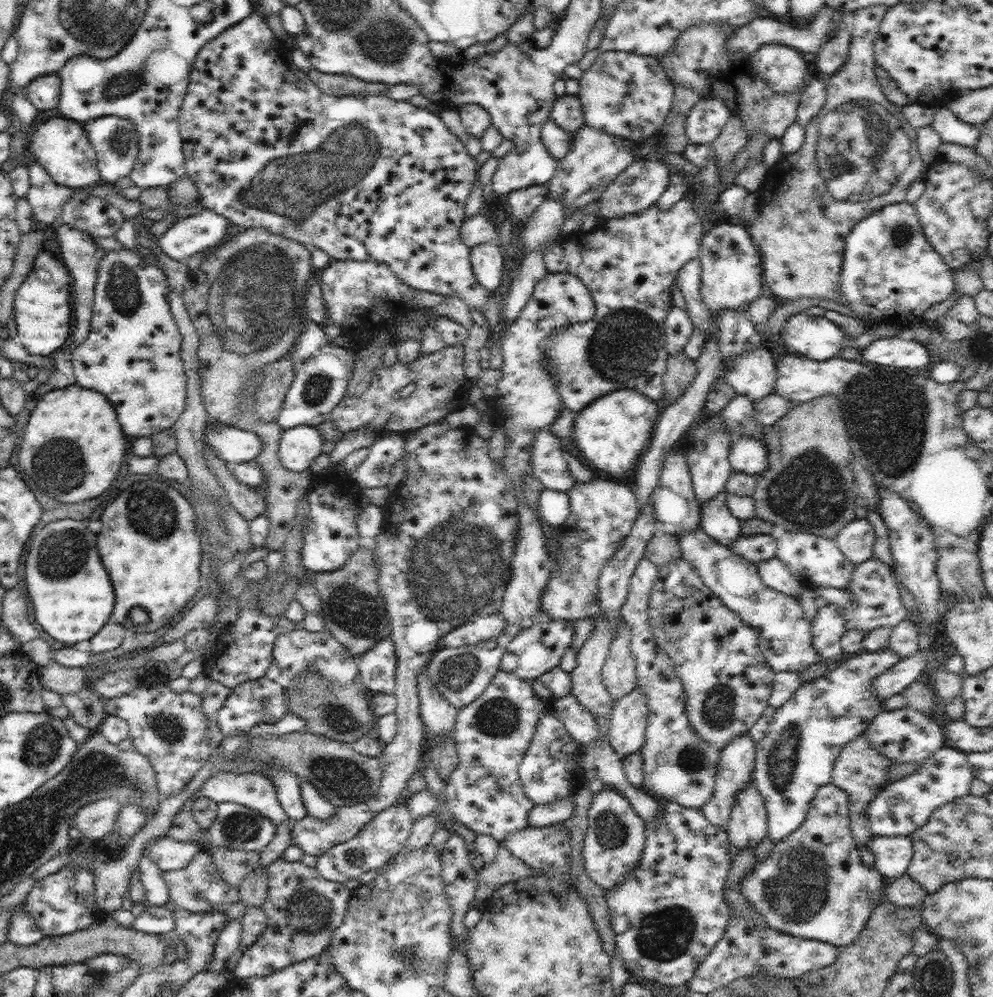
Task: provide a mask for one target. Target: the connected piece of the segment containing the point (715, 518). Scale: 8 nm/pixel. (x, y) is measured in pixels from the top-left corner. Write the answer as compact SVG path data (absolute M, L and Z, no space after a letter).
M726 490L720 491L701 508L701 528L708 536L729 547L742 536L741 521L729 509Z

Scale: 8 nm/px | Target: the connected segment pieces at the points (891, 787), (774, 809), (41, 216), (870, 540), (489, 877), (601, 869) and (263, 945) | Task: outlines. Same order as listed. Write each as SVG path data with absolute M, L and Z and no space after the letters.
M944 746L937 752L934 752L929 758L920 762L920 769L911 776L906 776L901 780L888 783L878 795L876 799L868 805L866 809L869 829L872 830L876 837L892 837L892 836L909 836L917 828L924 826L930 815L936 808L952 802L956 798L967 796L970 793L970 784L974 774L972 774L972 765L968 761L967 753L958 751L957 749Z
M889 646L888 648L879 650L878 652L868 652L863 650L863 653L860 653L859 655L849 655L844 657L843 662L841 662L836 668L831 669L826 675L800 685L796 689L796 692L791 694L791 697L788 698L780 708L775 709L774 720L770 725L770 732L766 734L766 737L761 741L761 743L756 743L755 766L751 775L753 785L758 789L758 793L760 793L764 798L765 808L767 811L767 836L771 838L771 841L774 844L786 839L787 836L790 836L790 834L792 834L797 828L800 828L800 825L804 822L810 808L810 802L812 802L812 798L816 796L816 792L819 790L820 786L831 782L834 764L838 759L838 756L840 756L840 752L844 749L844 746L848 745L848 742L852 742L854 738L858 738L860 734L864 734L876 714L884 710L882 702L879 702L875 697L875 694L873 694L873 690L871 690L873 686L871 686L871 684L879 674L892 668L892 666L897 662L900 662L900 659L901 656L897 655Z
M38 162L28 170L30 188L25 199L30 203L34 220L56 226L61 218L62 206L76 190L56 184Z
M854 518L838 534L838 548L855 565L866 562L876 556L873 550L876 535L872 524L866 518Z
M499 845L495 854L495 861L478 871L478 884L474 900L471 906L483 910L484 903L494 894L494 891L502 885L514 884L522 878L532 878L534 871L526 865L521 858L514 856L507 846Z
M607 786L594 794L588 810L587 833L582 847L582 860L588 877L605 891L628 879L640 866L646 846L645 820L632 809L631 803L613 786Z
M282 856L268 866L267 895L262 904L263 911L268 917L268 926L260 938L245 949L234 970L236 978L246 980L253 976L268 976L277 970L286 968L295 962L302 962L307 958L318 957L327 950L332 940L333 932L342 926L348 910L348 901L353 895L344 883L328 881L322 878L314 868L309 868L300 860L299 862L286 862Z

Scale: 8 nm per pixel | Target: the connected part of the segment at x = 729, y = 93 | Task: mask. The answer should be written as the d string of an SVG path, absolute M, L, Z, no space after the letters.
M720 22L691 26L679 34L672 52L660 55L657 59L674 86L692 87L702 99L723 98L728 110L732 112L731 116L738 117L745 126L749 141L756 135L768 135L779 140L796 121L800 93L805 86L788 94L774 92L763 78L757 75L746 54L740 52L730 57L727 42L736 29L736 26Z

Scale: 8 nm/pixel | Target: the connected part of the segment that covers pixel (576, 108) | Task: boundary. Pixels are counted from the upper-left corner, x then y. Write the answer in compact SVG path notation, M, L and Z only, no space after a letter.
M577 95L558 96L551 110L550 120L574 136L585 125L584 111Z

